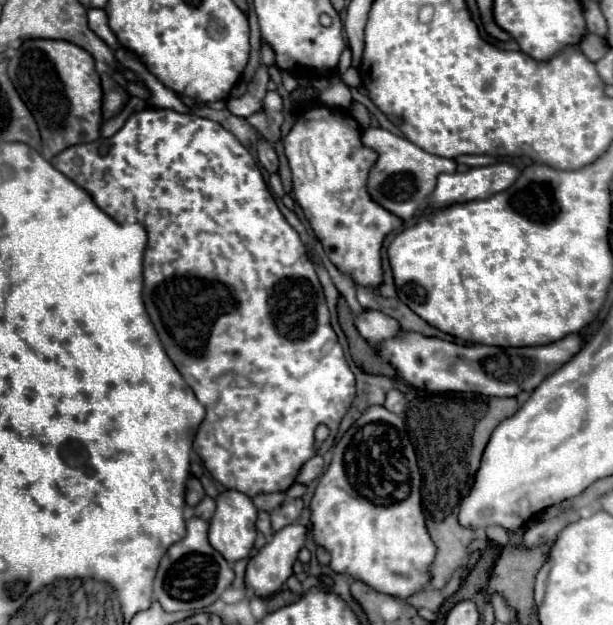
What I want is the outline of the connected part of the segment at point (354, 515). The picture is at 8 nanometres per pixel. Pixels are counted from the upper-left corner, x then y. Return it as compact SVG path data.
M385 407L367 409L335 445L333 459L309 503L313 525L311 537L315 545L323 547L331 555L329 567L335 573L363 581L379 593L401 599L425 589L429 585L427 567L435 557L435 545L431 545L431 537L423 525L419 489L419 467L403 419Z

